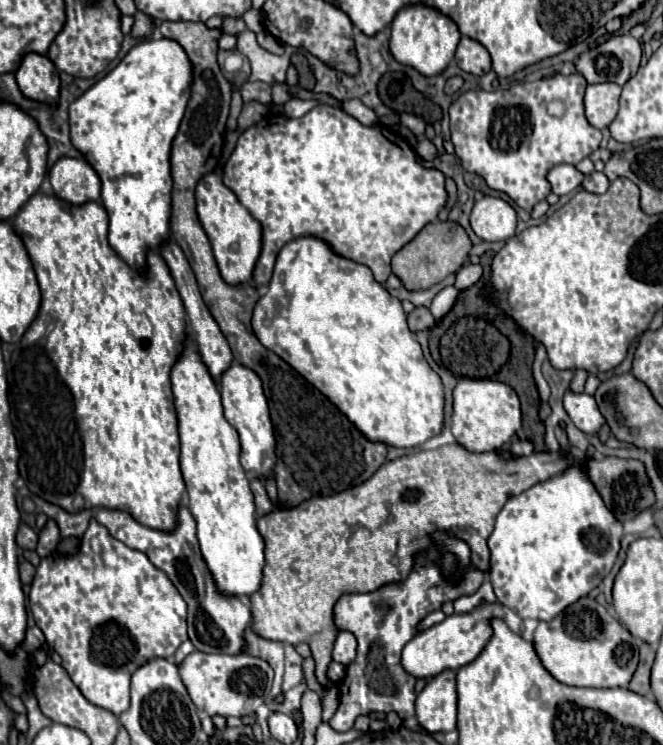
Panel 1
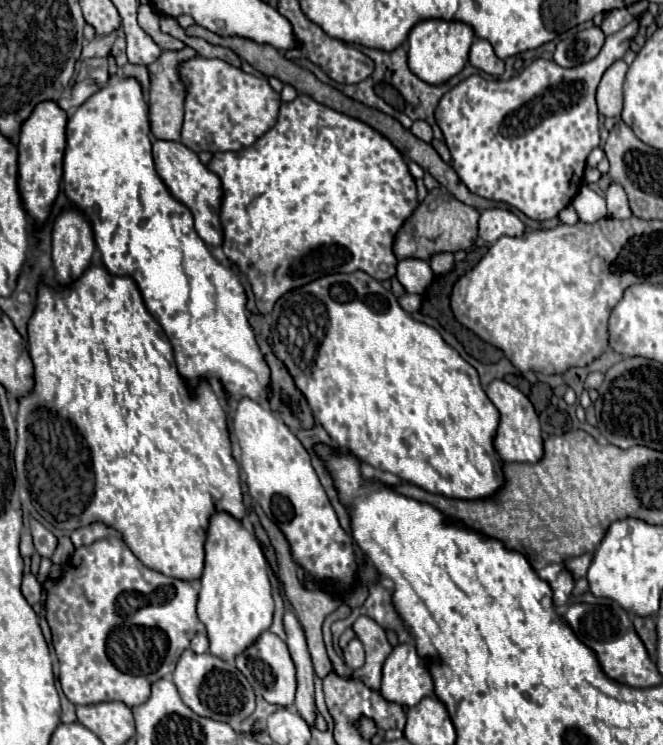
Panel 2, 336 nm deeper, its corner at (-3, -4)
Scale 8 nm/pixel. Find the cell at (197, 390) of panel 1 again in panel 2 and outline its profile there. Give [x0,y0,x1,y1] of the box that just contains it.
[198,512,274,660]

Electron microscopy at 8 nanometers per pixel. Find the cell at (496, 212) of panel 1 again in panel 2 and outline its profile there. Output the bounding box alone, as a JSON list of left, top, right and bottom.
[480,208,524,242]

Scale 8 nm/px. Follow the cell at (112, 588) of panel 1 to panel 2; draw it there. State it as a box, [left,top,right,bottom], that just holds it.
[44,534,204,708]

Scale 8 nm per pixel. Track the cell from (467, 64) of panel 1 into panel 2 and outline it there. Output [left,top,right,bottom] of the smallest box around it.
[470,38,504,76]

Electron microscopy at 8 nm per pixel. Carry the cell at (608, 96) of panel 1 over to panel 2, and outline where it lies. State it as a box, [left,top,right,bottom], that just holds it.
[598,60,628,118]

